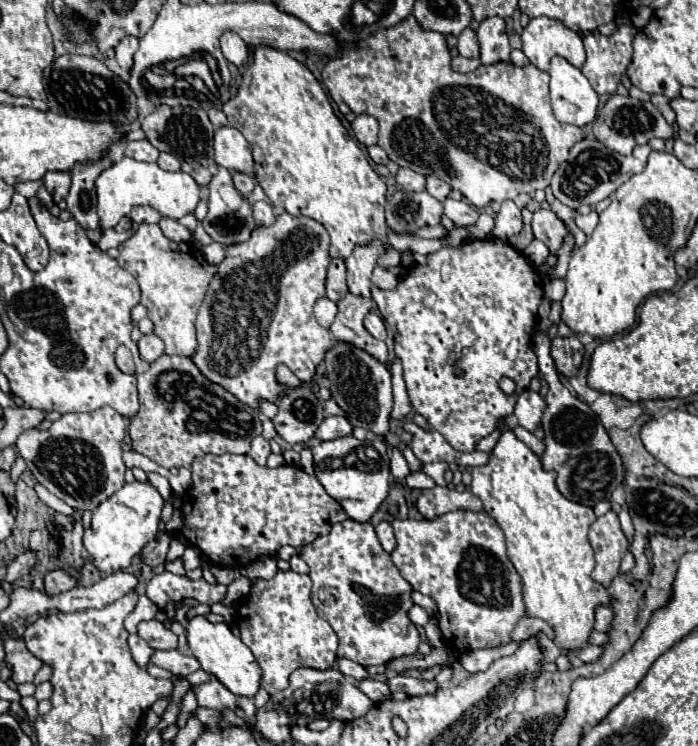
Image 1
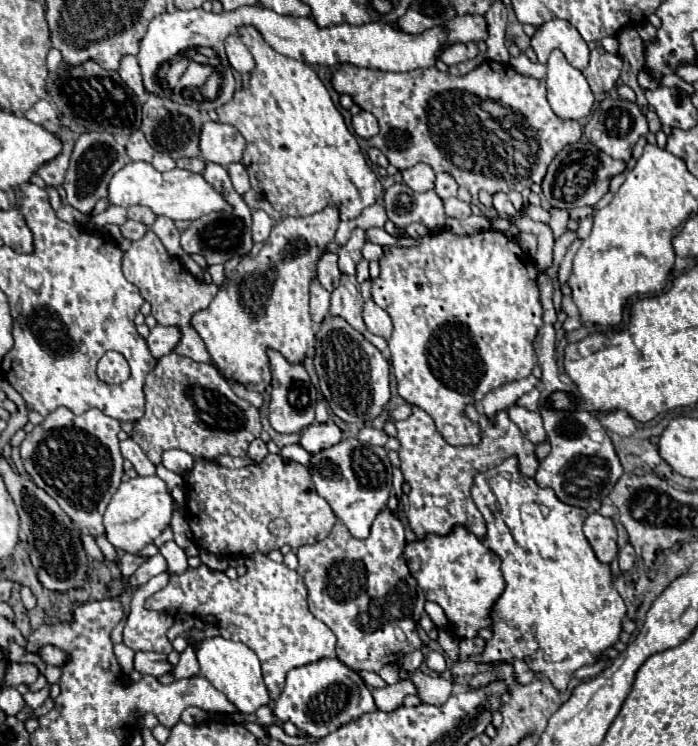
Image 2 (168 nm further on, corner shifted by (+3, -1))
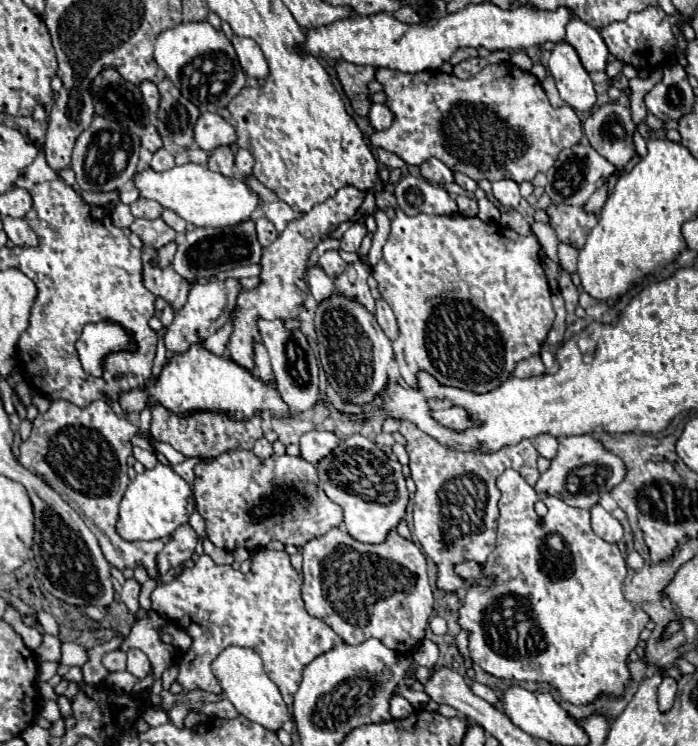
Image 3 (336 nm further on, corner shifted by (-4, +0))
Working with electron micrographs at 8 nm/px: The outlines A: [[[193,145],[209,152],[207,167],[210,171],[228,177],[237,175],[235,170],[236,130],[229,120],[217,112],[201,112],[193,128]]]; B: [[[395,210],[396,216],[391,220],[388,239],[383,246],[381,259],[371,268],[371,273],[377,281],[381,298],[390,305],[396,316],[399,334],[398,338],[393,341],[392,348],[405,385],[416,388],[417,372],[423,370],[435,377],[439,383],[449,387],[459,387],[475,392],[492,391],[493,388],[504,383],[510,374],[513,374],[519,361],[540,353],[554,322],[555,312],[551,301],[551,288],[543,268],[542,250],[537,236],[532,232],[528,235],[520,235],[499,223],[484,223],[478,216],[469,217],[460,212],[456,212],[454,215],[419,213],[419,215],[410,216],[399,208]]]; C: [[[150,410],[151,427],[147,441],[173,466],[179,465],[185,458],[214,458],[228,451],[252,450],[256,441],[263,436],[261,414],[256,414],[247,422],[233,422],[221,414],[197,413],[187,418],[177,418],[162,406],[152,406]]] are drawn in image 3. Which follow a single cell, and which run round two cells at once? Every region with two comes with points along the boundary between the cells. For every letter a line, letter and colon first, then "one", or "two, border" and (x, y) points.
A: two, border (234, 147), (230, 143), (225, 143), (216, 146), (209, 152)
B: one
C: two, border (149, 434), (157, 440), (171, 444), (185, 457)

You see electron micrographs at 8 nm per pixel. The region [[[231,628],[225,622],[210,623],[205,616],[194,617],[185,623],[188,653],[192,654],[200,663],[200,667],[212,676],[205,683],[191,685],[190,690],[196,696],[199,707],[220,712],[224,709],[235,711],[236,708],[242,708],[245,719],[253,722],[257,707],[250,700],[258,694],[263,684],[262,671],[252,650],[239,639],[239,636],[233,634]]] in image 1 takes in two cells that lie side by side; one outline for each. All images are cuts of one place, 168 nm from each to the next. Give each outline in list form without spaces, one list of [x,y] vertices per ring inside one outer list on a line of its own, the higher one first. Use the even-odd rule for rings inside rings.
[[[205,616],[194,617],[185,623],[188,640],[188,653],[192,654],[200,667],[214,676],[228,691],[237,697],[252,700],[263,684],[260,665],[254,658],[252,650],[233,634],[232,627],[225,622],[210,623]]]
[[[214,676],[200,685],[191,685],[190,690],[196,696],[199,707],[207,707],[220,712],[224,709],[235,711],[236,708],[242,708],[245,719],[251,722],[255,720],[255,714],[257,713],[255,704],[248,699],[232,694]]]

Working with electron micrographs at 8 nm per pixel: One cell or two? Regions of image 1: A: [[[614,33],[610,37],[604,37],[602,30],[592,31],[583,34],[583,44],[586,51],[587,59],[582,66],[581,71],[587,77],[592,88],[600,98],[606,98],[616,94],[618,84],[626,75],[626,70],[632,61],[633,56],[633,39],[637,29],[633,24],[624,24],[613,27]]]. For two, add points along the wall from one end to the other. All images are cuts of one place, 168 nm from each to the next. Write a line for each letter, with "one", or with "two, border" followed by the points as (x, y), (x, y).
A: one

